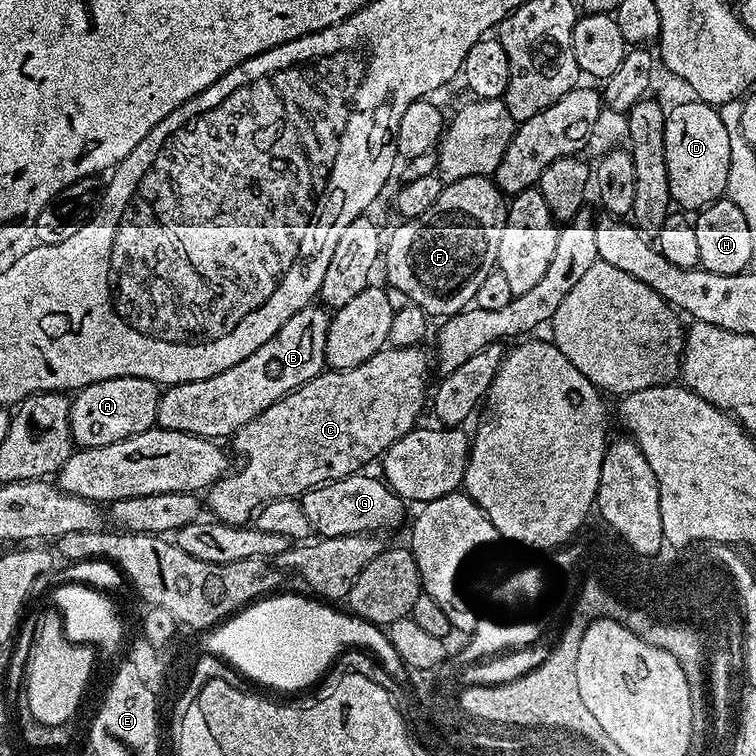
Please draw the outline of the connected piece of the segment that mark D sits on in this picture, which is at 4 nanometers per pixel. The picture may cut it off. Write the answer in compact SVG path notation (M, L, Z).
M699 98L691 99L685 104L674 105L667 113L664 128L666 173L669 175L671 203L684 210L699 210L710 206L726 193L726 178L730 175L730 134L713 105L706 104Z

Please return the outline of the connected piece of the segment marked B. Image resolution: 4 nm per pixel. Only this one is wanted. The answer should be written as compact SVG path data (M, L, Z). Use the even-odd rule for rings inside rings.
M323 307L298 310L254 354L242 358L230 370L185 384L165 387L160 394L156 424L166 430L178 430L209 438L231 437L246 422L258 418L274 402L298 386L310 382L325 371L326 330L330 319Z

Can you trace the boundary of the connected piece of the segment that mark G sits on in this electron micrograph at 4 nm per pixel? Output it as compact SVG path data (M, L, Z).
M357 474L329 484L320 484L299 497L302 510L310 518L317 537L380 534L383 528L396 528L404 520L405 501L392 491L379 475Z

